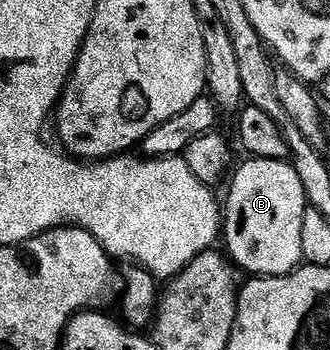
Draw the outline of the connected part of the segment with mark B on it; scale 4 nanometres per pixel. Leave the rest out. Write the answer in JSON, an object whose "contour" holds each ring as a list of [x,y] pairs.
{"contour":[[[283,159],[244,160],[246,163],[228,180],[229,200],[223,203],[223,243],[229,246],[227,255],[238,268],[241,267],[253,277],[270,275],[290,275],[302,266],[303,253],[303,217],[307,210],[303,181],[295,173],[292,162]]]}

